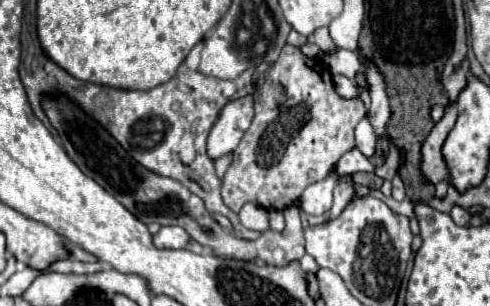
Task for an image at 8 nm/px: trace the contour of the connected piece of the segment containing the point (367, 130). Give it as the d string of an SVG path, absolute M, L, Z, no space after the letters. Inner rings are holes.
M362 118L360 124L356 126L356 146L362 154L366 154L368 158L374 154L374 146L376 146L376 136L374 130L370 126L368 118Z

